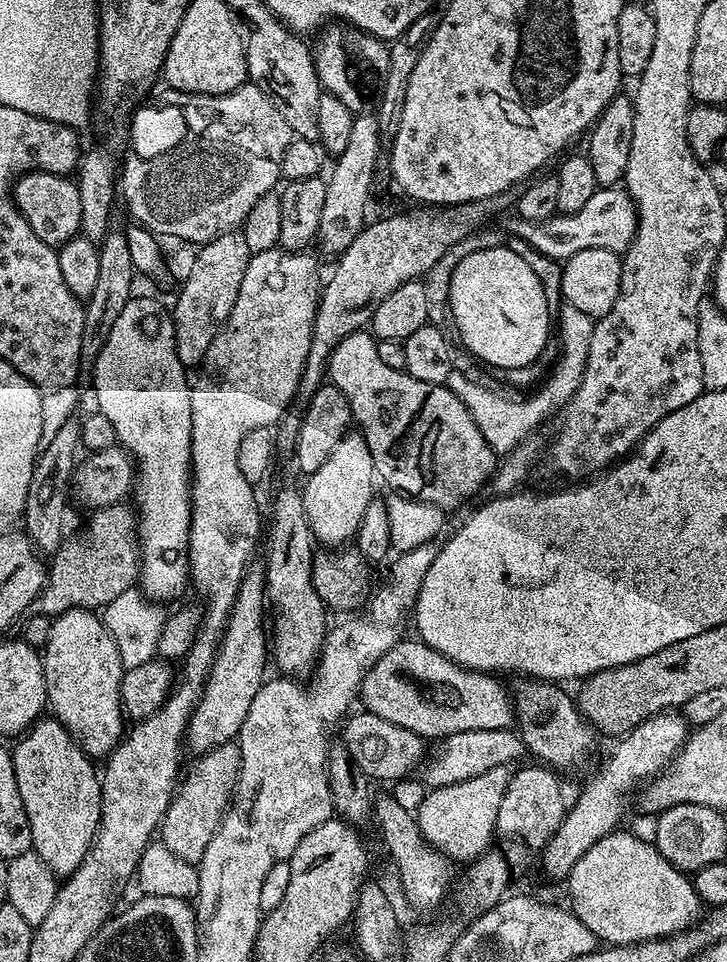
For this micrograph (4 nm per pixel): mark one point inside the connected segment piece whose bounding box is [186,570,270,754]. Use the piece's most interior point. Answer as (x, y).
(237, 674)

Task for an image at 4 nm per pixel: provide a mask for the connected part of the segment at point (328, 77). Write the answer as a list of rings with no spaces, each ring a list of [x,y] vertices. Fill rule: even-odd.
[[[332,22],[327,26],[319,29],[318,35],[315,37],[316,44],[314,43],[314,59],[316,61],[316,73],[320,79],[320,87],[325,93],[334,98],[342,98],[342,102],[346,102],[346,106],[350,106],[350,110],[353,114],[368,114],[373,111],[379,105],[380,96],[384,93],[384,87],[386,86],[386,70],[390,66],[390,54],[388,53],[388,44],[385,41],[379,40],[376,36],[371,36],[368,32],[364,32],[360,28],[353,28],[351,24],[347,22]]]

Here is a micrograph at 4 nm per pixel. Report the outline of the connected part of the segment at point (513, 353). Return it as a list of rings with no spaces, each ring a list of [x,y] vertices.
[[[476,248],[473,252],[468,252],[452,268],[452,277],[448,280],[448,308],[452,311],[452,320],[456,323],[456,332],[460,335],[460,340],[481,360],[484,364],[489,364],[492,368],[520,368],[524,360],[536,360],[544,352],[544,347],[548,344],[548,331],[553,331],[554,316],[548,313],[550,298],[546,290],[542,290],[542,276],[532,269],[532,264],[524,256],[519,256],[512,248]]]

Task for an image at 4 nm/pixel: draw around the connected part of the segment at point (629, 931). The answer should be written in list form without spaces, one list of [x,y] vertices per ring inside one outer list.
[[[628,830],[611,832],[606,838],[594,842],[594,846],[590,846],[590,850],[586,850],[586,854],[582,854],[578,862],[574,862],[574,870],[568,876],[566,887],[568,896],[572,899],[570,911],[600,942],[608,946],[663,940],[666,936],[689,931],[702,916],[702,905],[691,879],[670,866],[670,862],[662,858],[655,843],[636,838]]]

